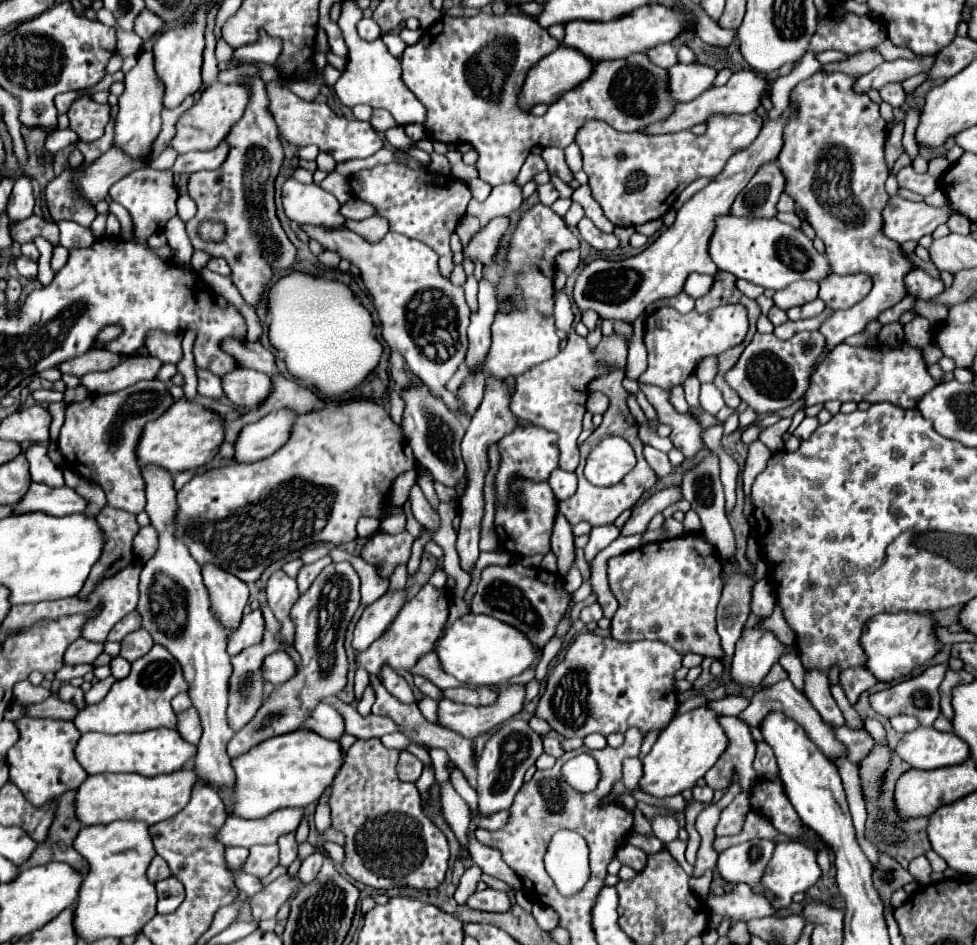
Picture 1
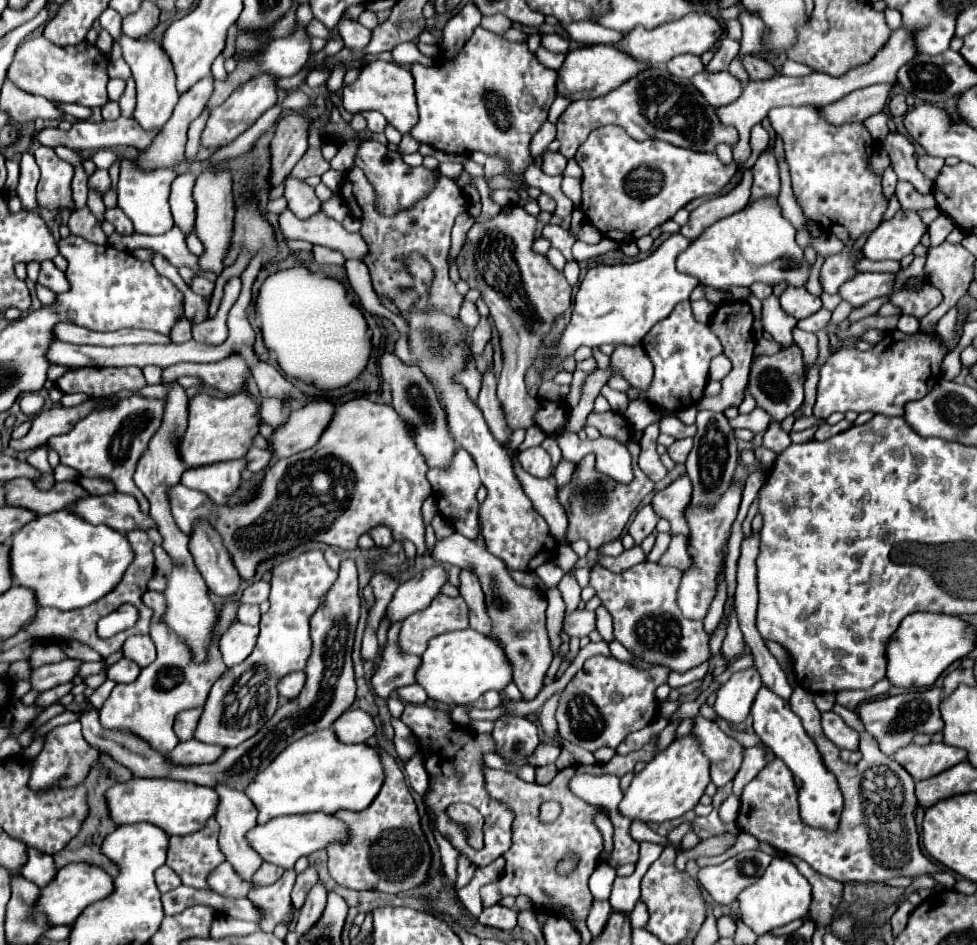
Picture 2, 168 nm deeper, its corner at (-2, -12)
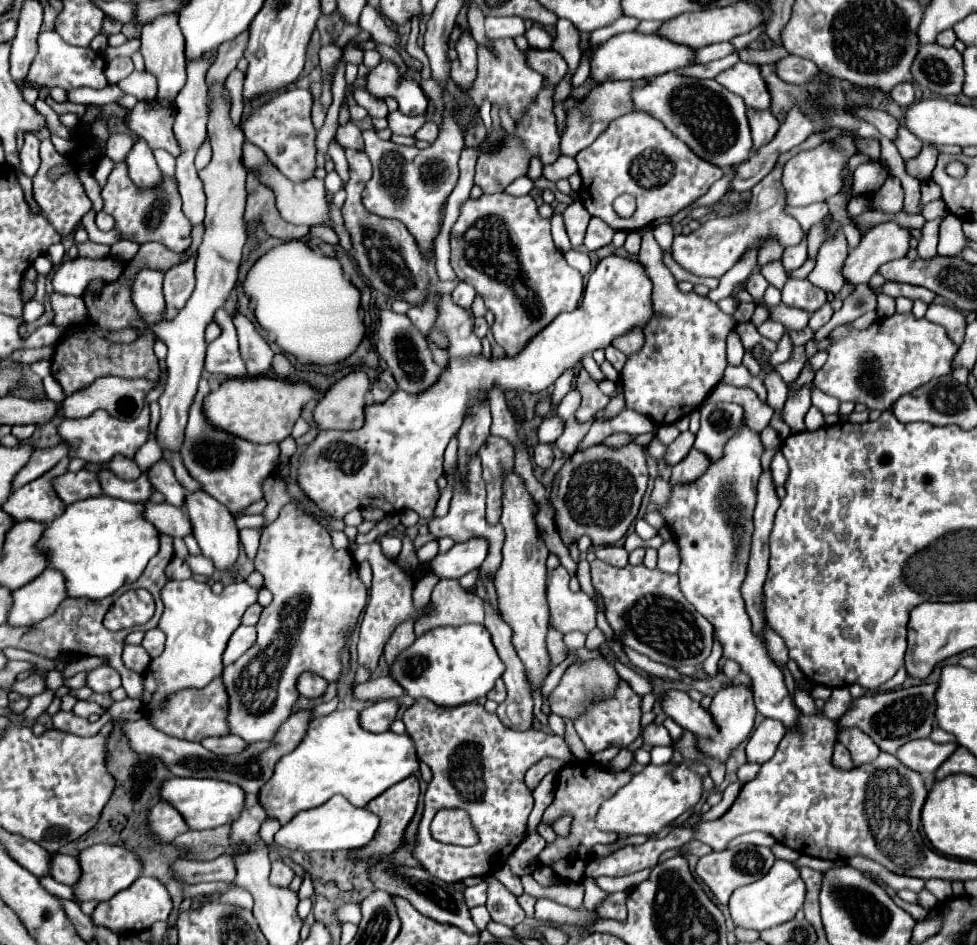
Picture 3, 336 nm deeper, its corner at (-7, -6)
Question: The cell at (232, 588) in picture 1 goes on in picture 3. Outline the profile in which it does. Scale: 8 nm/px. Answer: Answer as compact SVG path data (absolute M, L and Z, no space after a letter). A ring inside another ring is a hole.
M191 492L187 496L187 514L191 520L191 528L193 528L193 536L201 548L201 554L209 560L213 560L213 566L221 572L233 572L237 556L239 556L239 530L235 526L235 518L231 516L231 512L219 504L217 500L213 500L207 492Z

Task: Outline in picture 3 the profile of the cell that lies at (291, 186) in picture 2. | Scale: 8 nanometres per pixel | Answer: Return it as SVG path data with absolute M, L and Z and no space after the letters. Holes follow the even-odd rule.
M289 90L279 92L269 104L257 108L243 124L245 138L259 146L267 158L287 176L291 182L303 182L313 178L315 172L315 128L311 124L311 92L309 90Z

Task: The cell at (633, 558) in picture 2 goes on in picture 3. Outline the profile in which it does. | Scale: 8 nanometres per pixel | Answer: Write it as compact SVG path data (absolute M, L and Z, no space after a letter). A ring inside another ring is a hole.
M601 546L601 548L597 548L595 554L605 564L611 564L611 566L617 566L617 568L627 566L627 562L629 562L629 554L623 546Z

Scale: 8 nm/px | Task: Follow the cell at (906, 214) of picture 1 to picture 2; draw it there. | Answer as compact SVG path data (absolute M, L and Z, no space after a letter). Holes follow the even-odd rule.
M898 210L896 216L888 222L882 222L862 248L862 254L868 260L902 260L906 254L920 244L926 226L920 216L912 210Z

